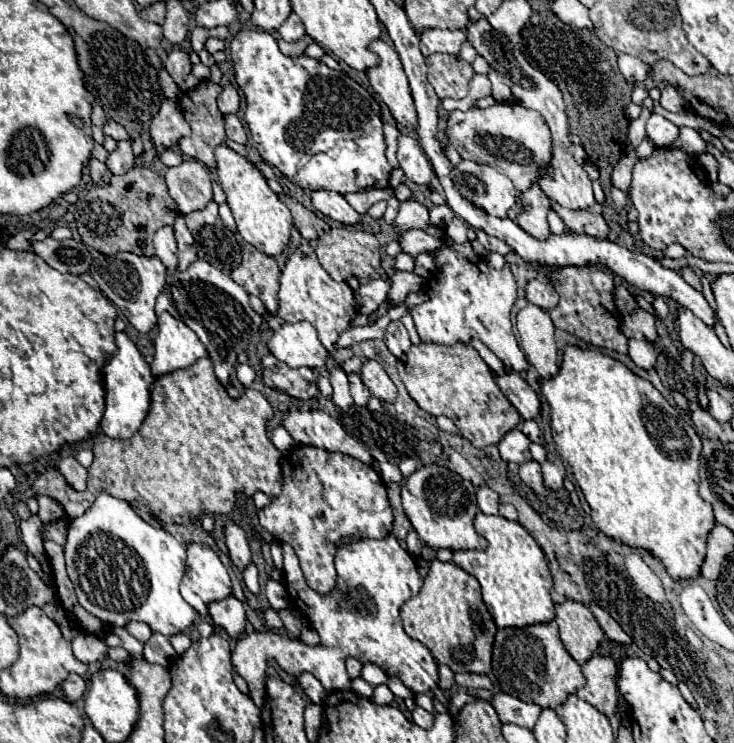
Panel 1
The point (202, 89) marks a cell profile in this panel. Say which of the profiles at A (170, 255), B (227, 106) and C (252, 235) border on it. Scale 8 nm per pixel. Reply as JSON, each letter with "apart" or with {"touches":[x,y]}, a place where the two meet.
{"A":"apart","B":{"touches":[217,104]},"C":{"touches":[227,147]}}

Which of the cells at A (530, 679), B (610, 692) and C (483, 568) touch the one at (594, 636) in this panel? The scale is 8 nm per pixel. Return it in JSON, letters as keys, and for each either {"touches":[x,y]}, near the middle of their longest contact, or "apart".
{"A":{"touches":[563,644]},"B":{"touches":[589,658]},"C":{"touches":[554,613]}}

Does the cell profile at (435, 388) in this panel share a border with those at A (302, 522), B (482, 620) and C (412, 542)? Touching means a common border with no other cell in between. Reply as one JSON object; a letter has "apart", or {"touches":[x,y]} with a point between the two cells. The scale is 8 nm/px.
{"A":"apart","B":"apart","C":"apart"}

